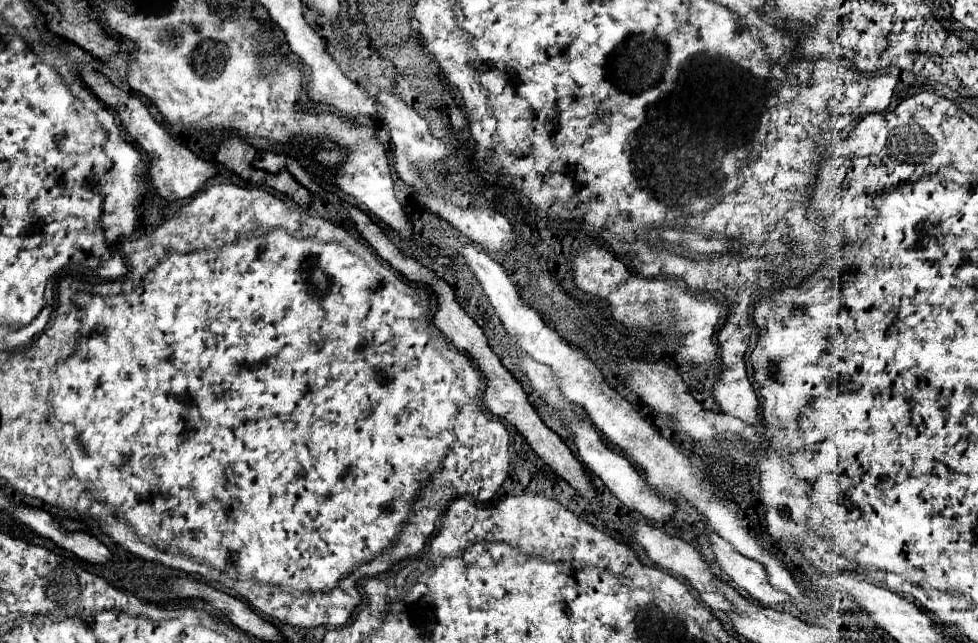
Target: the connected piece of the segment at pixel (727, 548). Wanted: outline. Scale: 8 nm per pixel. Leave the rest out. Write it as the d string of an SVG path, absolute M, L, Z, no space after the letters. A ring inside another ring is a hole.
M709 536L709 540L713 544L713 552L715 552L721 568L755 602L759 602L765 608L777 608L779 604L785 604L791 600L789 594L771 586L767 570L761 562L755 562L751 558L741 556L737 550L733 550L733 546L729 542L725 542L719 536Z

